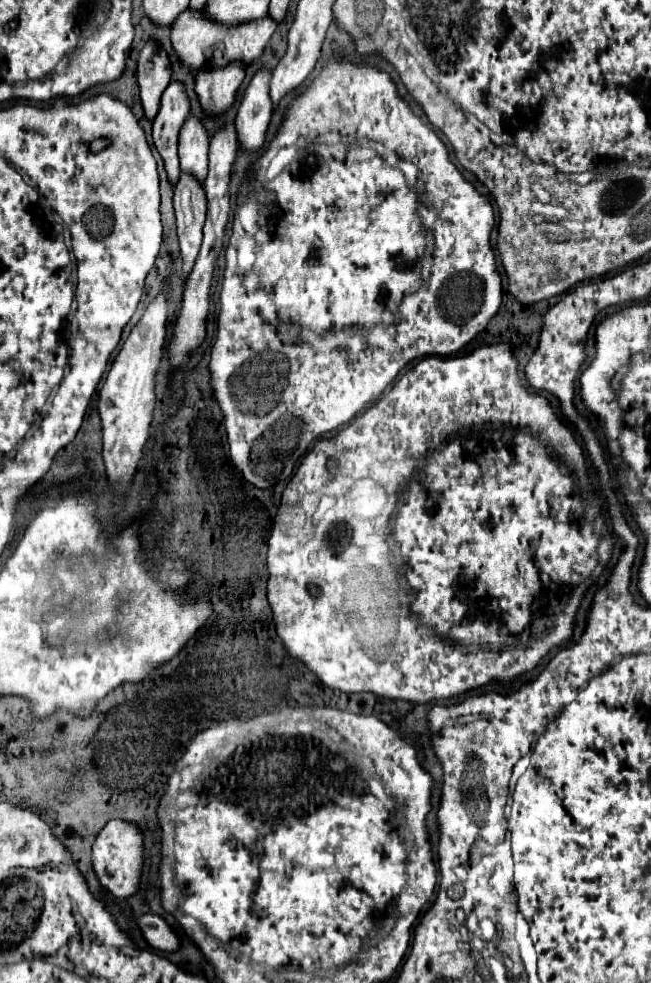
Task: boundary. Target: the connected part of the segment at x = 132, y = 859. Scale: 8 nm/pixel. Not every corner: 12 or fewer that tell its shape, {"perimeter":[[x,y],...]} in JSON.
{"perimeter":[[109,821],[93,845],[93,869],[119,899],[139,891],[145,835]]}

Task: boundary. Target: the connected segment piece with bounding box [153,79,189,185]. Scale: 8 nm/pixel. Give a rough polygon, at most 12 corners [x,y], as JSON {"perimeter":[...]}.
{"perimeter":[[175,79],[153,119],[153,143],[175,185],[181,173],[177,133],[189,115]]}

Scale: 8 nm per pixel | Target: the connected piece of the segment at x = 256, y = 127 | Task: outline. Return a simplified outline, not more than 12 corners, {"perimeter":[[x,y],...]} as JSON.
{"perimeter":[[269,67],[257,69],[235,119],[239,145],[265,143],[273,113]]}

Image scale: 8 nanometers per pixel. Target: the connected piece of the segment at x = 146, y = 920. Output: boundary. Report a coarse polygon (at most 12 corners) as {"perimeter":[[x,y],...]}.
{"perimeter":[[159,915],[139,917],[147,943],[157,951],[177,951],[177,933]]}

